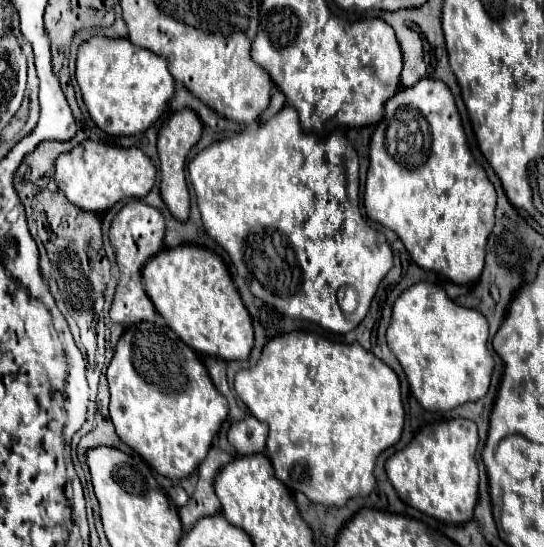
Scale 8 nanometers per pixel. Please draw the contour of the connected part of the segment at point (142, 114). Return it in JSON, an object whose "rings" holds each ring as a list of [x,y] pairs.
{"rings":[[[94,35],[86,43],[82,43],[76,59],[76,81],[92,121],[108,135],[132,137],[144,133],[164,115],[168,103],[174,97],[174,77],[168,71],[168,61],[148,49],[136,47],[134,43],[130,43],[130,39],[106,39]]]}

